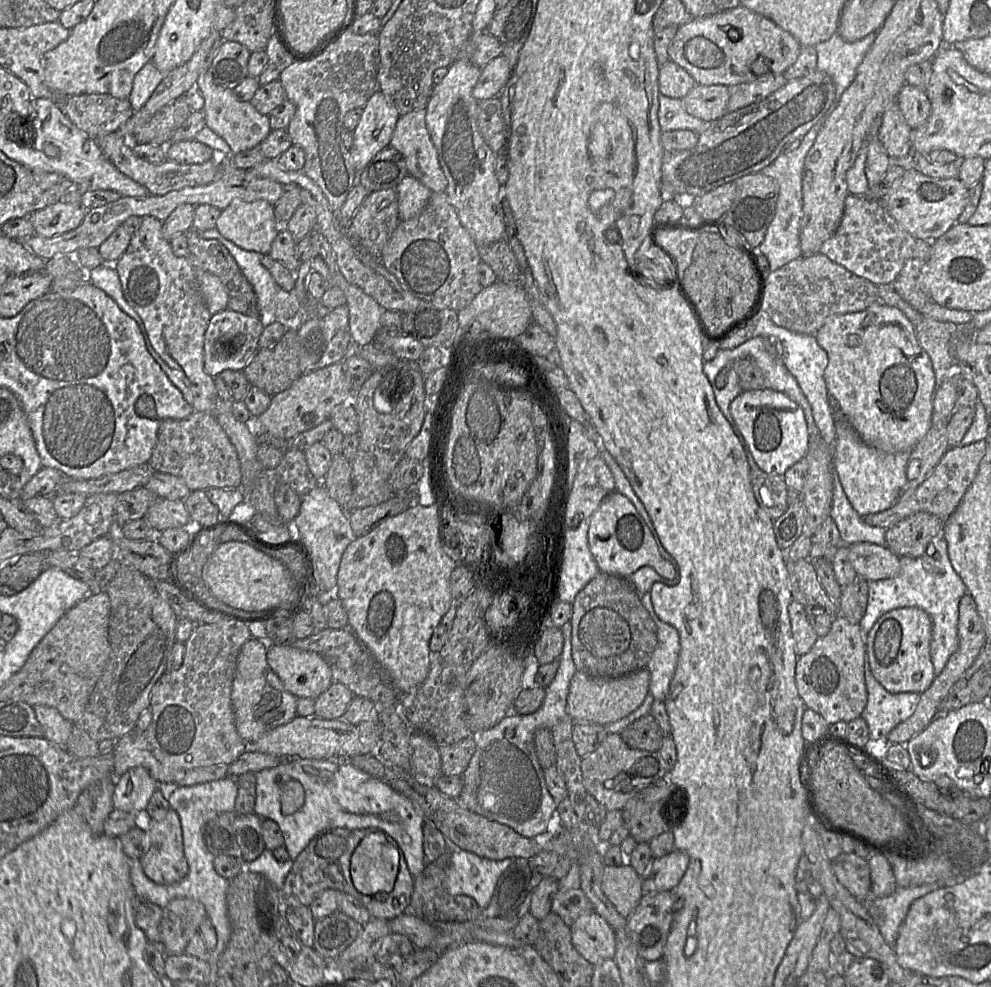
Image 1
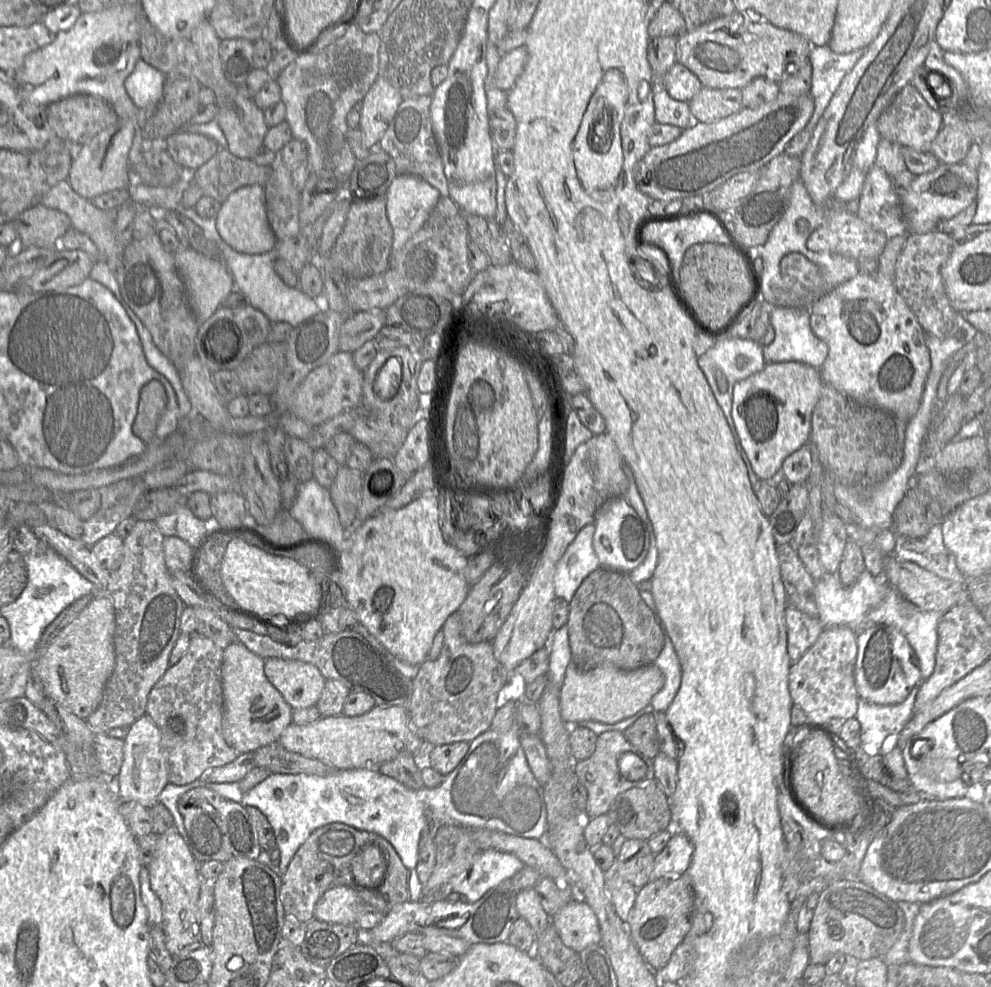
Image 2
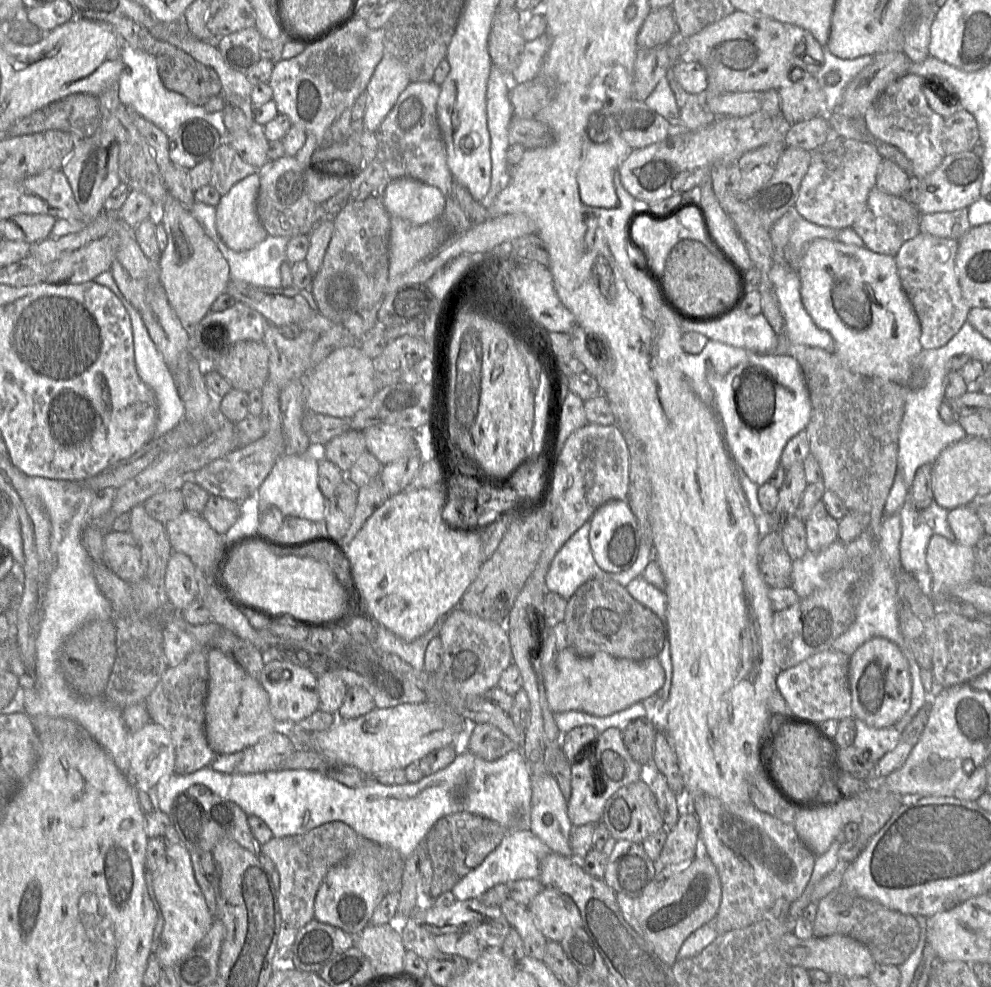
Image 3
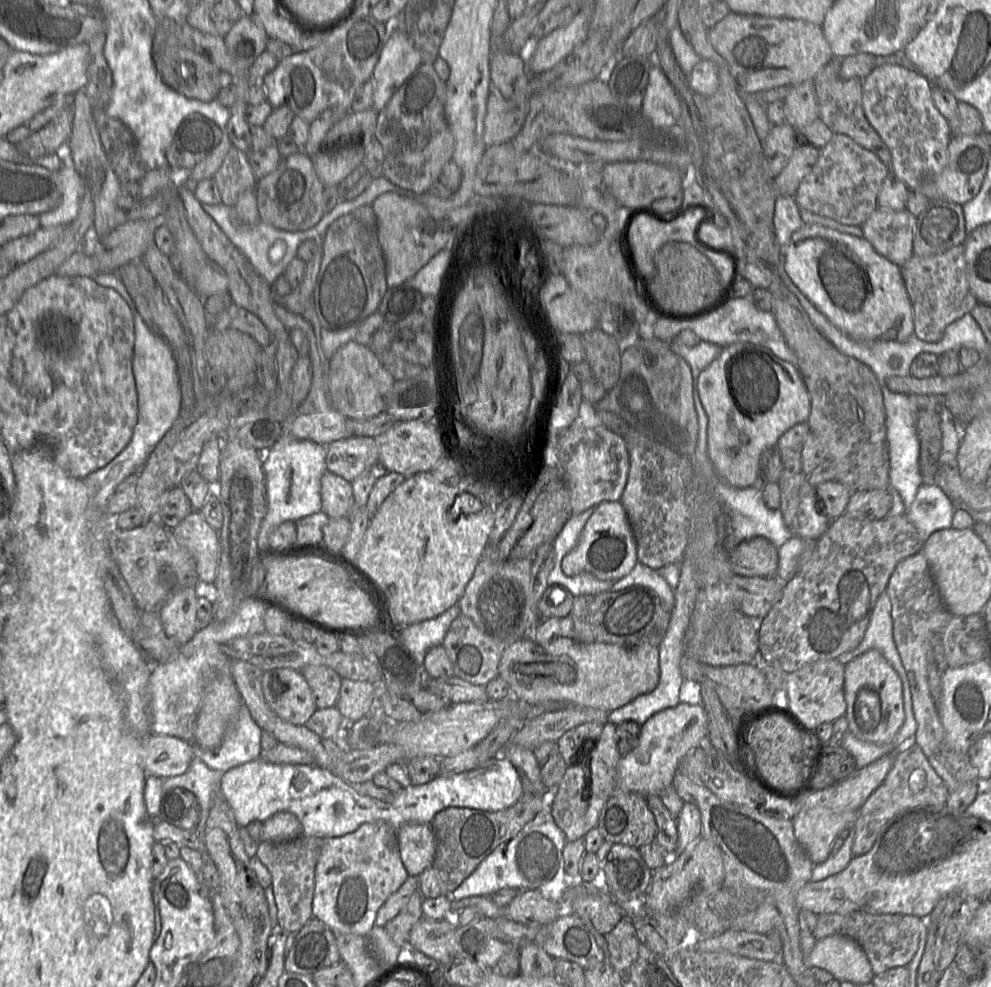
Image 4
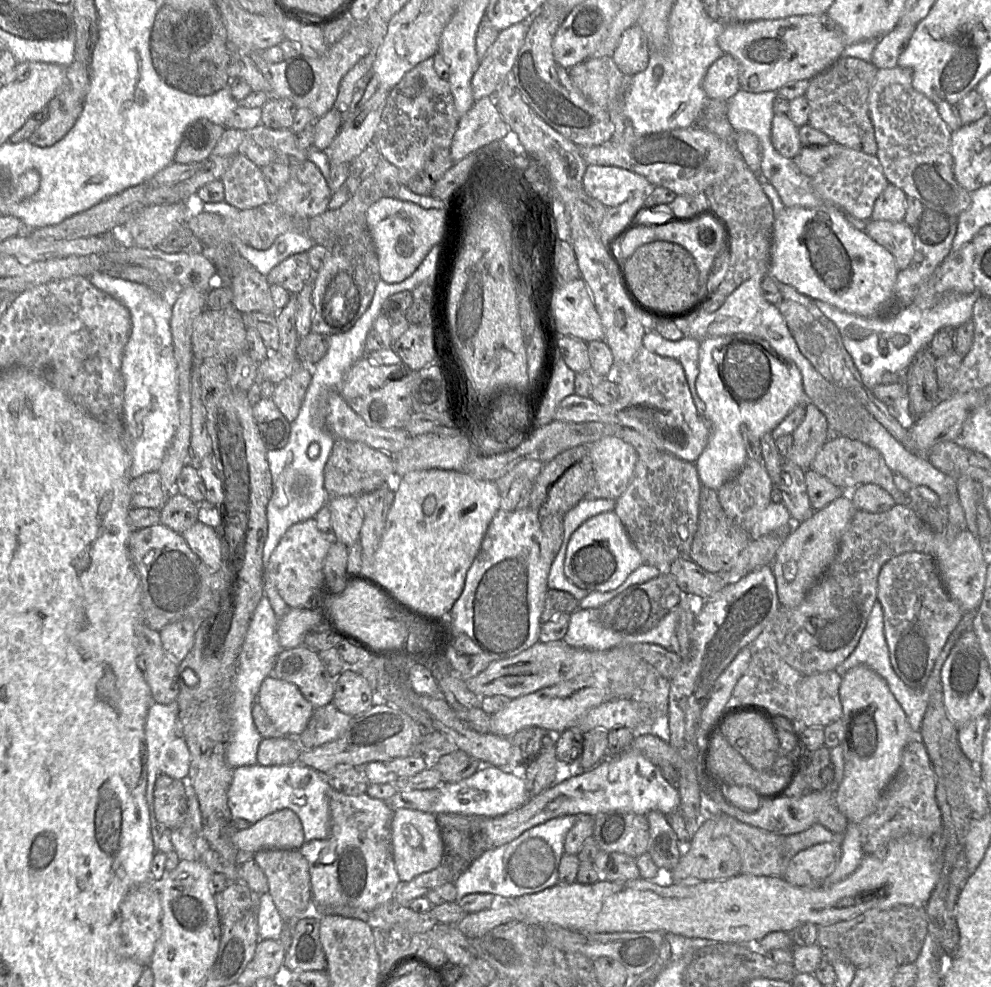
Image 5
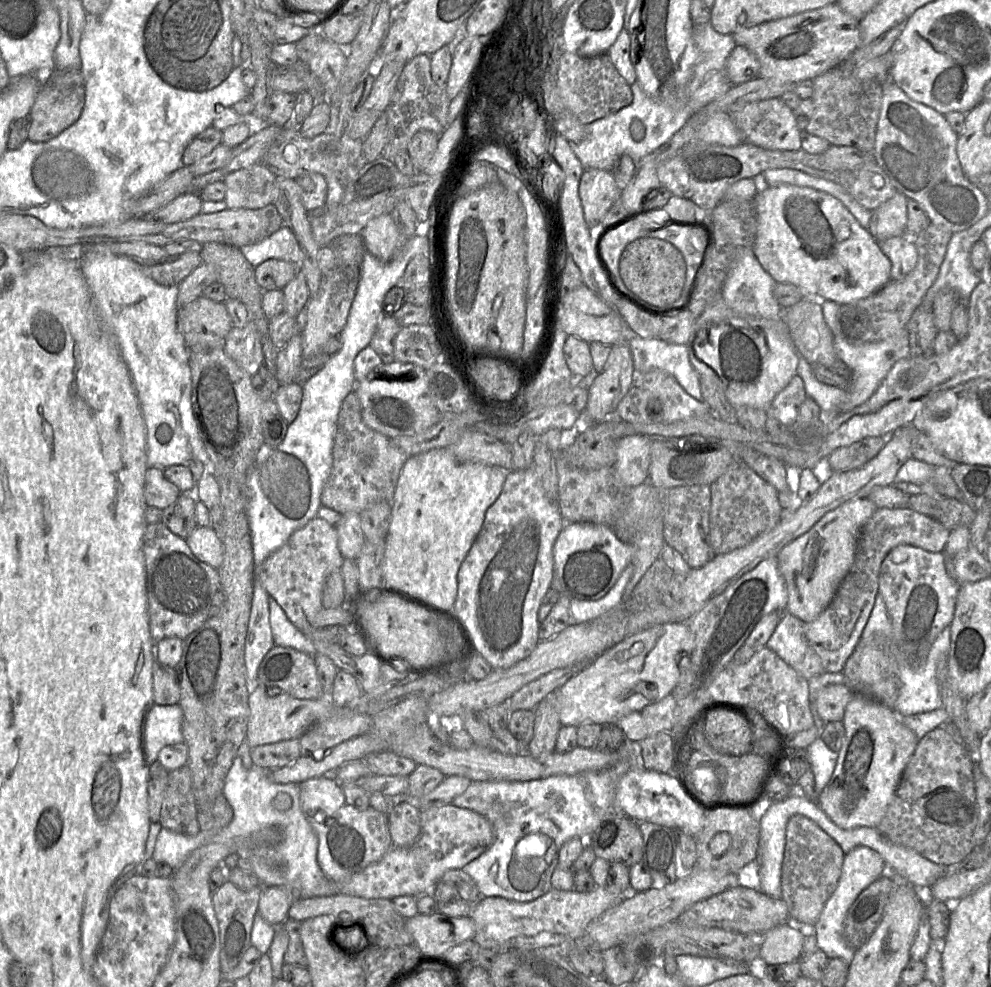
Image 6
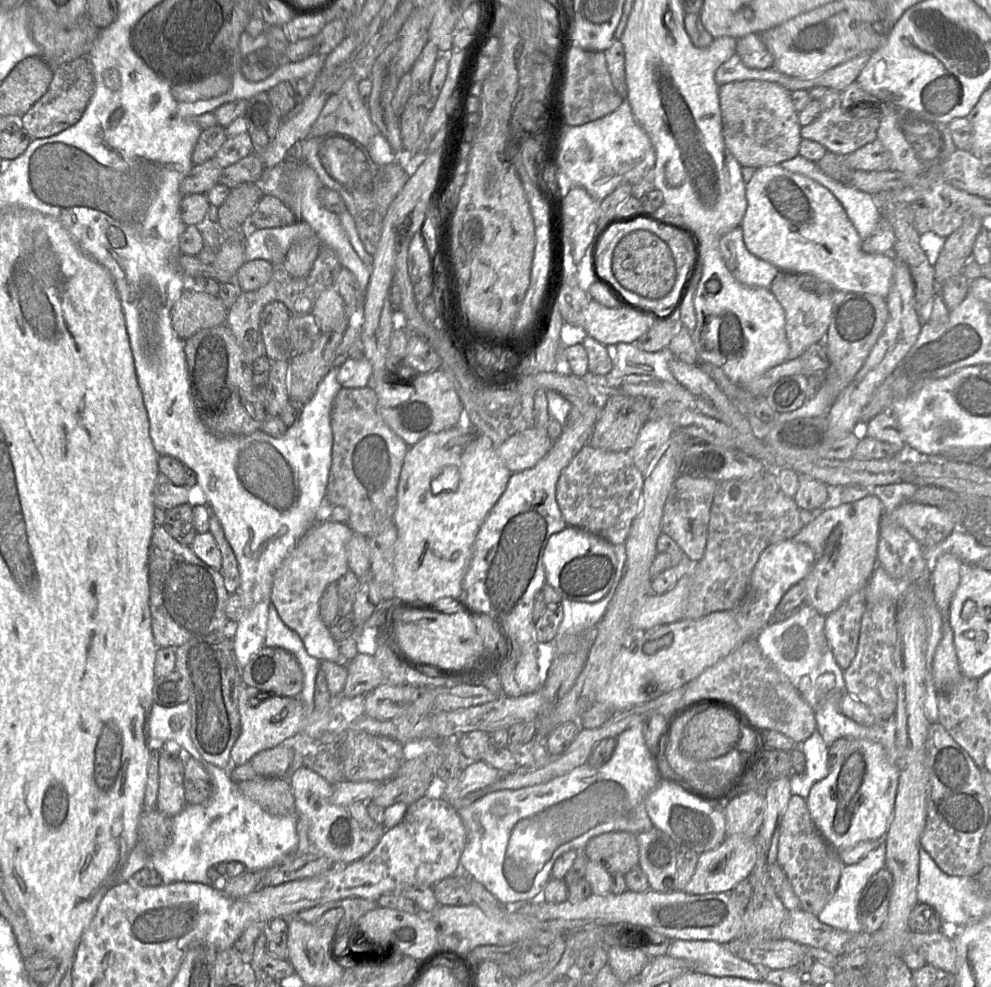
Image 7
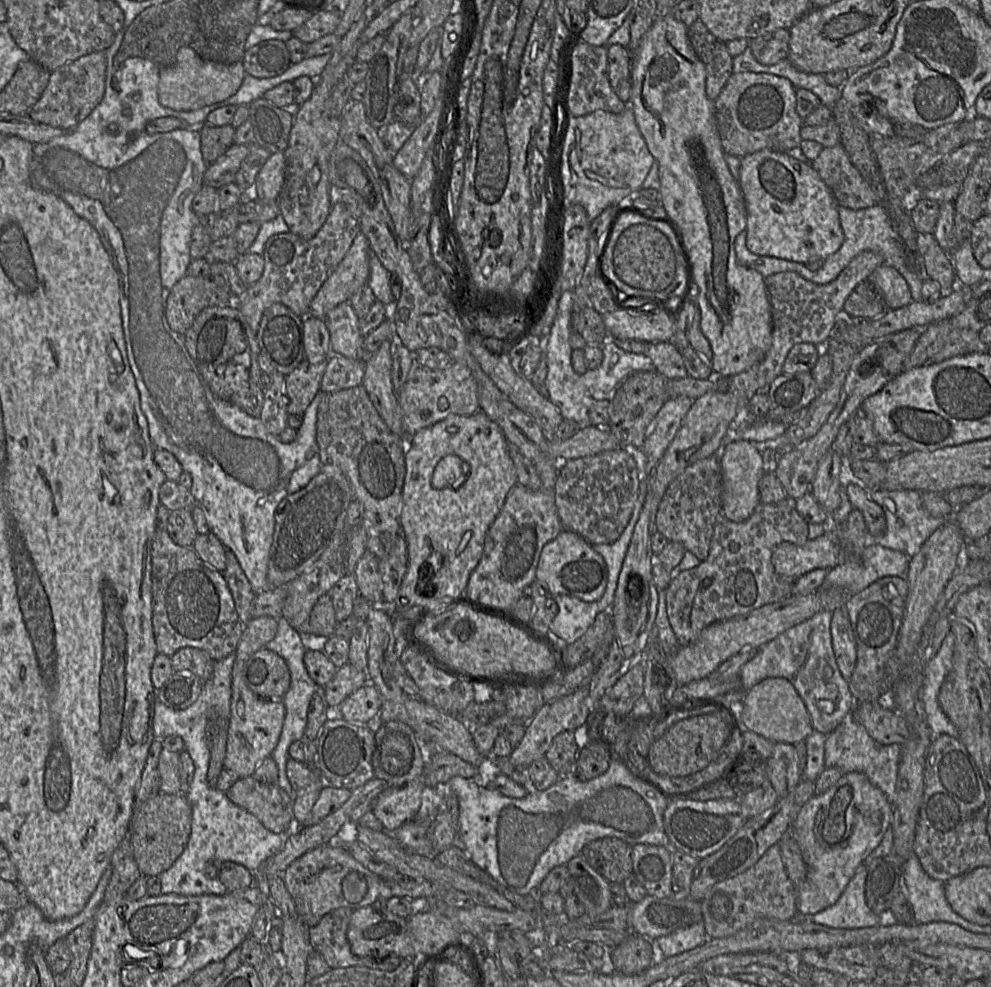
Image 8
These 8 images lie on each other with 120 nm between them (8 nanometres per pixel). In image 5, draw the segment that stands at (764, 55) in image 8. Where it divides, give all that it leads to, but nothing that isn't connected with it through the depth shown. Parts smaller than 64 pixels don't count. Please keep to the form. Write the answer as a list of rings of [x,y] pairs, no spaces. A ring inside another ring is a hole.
[[[724,53],[708,68],[702,87],[708,98],[729,101],[741,89],[737,60]]]

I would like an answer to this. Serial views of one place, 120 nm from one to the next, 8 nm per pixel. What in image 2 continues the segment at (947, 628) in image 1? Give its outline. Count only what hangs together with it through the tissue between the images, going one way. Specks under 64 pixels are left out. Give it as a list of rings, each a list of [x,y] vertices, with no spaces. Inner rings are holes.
[[[941,524],[934,525],[922,538],[896,535],[893,554],[901,561],[912,562],[936,576],[965,584],[954,555],[944,544]],[[885,577],[880,578],[880,580],[881,583],[885,584],[885,595],[881,603],[867,614],[864,621],[864,629],[878,624],[886,624],[897,628],[909,641],[917,658],[921,677],[923,680],[926,680],[935,668],[938,644],[937,626],[943,613],[919,609],[915,604],[903,597],[895,588],[890,586]]]

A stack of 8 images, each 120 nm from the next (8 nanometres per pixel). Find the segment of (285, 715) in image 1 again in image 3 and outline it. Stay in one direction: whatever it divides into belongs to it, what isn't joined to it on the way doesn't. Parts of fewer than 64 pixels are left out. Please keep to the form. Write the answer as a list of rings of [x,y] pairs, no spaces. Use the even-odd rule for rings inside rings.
[[[208,648],[208,692],[205,701],[205,735],[217,755],[245,751],[274,731],[292,724],[278,724],[270,711],[269,699],[260,681],[251,677],[217,648]]]

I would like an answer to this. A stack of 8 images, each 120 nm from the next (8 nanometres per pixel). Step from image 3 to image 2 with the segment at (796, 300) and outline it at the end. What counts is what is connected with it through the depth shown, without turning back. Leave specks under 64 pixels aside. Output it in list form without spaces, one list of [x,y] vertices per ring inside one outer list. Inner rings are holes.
[[[772,306],[769,321],[774,329],[775,338],[769,345],[763,346],[766,364],[797,361],[821,369],[828,355],[828,346],[812,332],[809,309]]]

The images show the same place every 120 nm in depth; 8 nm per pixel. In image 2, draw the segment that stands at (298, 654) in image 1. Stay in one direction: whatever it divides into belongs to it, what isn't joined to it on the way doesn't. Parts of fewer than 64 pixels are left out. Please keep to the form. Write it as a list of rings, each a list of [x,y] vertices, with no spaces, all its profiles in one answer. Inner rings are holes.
[[[265,659],[264,673],[293,710],[316,705],[326,683],[315,665],[292,659]]]

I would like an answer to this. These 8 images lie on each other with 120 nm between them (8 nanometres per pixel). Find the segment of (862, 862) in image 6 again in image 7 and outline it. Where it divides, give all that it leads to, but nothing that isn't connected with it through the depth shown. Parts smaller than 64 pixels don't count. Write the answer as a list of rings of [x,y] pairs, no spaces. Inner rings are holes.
[[[886,842],[858,863],[845,865],[836,892],[817,916],[818,920],[846,932],[861,932],[862,926],[857,915],[860,894],[871,876],[885,865]]]

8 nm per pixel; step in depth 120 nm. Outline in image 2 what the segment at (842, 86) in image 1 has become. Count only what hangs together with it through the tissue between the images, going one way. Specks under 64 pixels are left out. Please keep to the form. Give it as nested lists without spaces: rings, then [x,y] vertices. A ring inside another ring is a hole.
[[[829,45],[812,47],[809,60],[813,70],[809,93],[814,101],[814,111],[806,129],[809,130],[819,122],[843,78],[851,72],[865,51],[866,48],[861,48],[850,53],[837,54]]]

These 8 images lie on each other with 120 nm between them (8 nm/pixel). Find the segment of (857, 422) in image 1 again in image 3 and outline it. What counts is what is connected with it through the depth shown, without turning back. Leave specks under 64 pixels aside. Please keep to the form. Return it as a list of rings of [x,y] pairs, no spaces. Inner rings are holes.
[[[815,239],[806,246],[796,272],[806,311],[820,329],[832,336],[835,342],[833,352],[850,371],[900,385],[912,385],[911,362],[923,350],[920,344],[921,326],[902,288],[895,257],[874,253],[865,246]]]

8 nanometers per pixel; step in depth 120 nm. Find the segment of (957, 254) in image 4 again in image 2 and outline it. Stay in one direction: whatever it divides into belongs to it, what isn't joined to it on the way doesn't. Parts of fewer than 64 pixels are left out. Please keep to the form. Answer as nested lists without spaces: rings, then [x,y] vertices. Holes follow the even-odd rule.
[[[939,230],[908,234],[898,259],[894,284],[927,335],[944,338],[951,330],[957,312],[945,291],[941,270],[952,251],[952,237]]]

